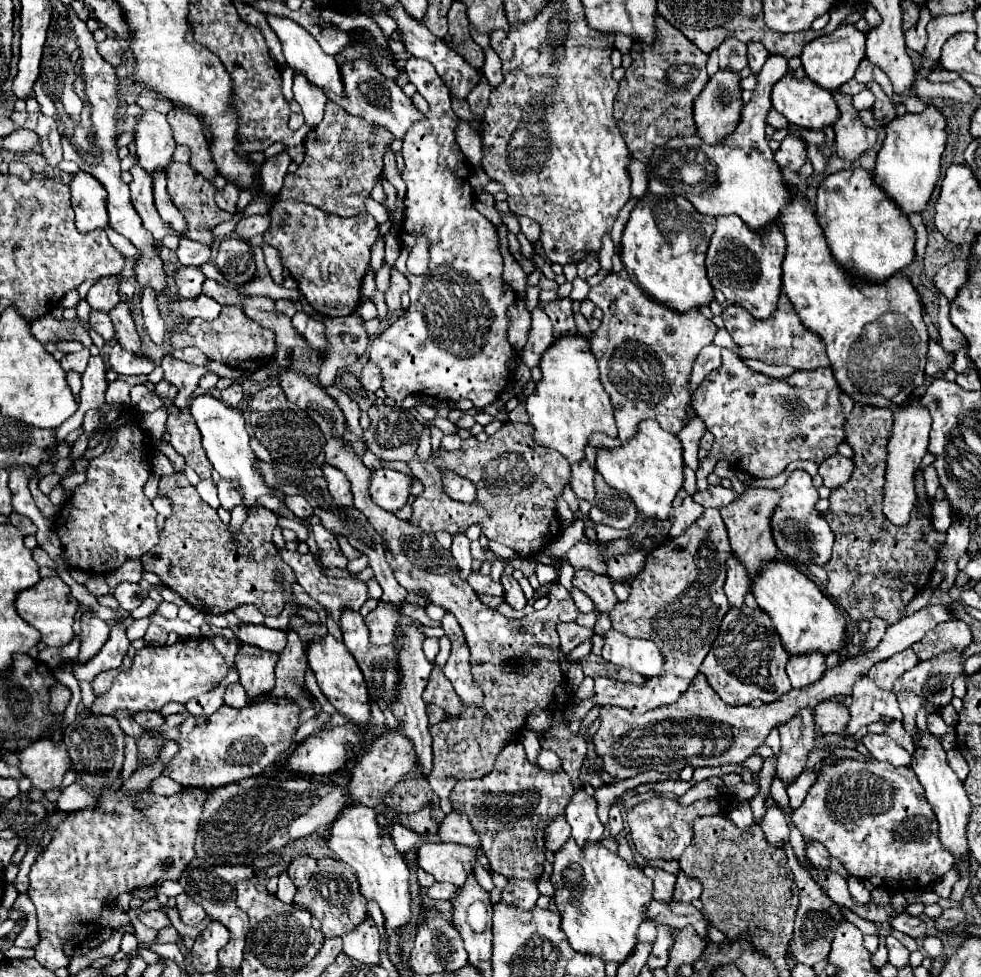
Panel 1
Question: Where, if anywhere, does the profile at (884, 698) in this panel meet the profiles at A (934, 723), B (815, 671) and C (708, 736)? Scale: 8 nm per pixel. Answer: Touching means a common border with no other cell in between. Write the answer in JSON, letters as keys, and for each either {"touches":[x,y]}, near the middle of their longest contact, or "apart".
{"A":"apart","B":"apart","C":{"touches":[855,682]}}

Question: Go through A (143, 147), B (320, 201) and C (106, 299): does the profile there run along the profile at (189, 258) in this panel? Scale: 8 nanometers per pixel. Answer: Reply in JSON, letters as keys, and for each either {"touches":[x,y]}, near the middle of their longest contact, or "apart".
{"A":"apart","B":"apart","C":"apart"}

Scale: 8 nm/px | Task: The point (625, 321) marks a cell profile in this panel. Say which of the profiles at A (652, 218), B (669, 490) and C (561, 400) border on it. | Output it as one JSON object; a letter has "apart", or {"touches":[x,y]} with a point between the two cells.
{"A":{"touches":[653,298]},"B":{"touches":[656,422]},"C":{"touches":[604,387]}}

